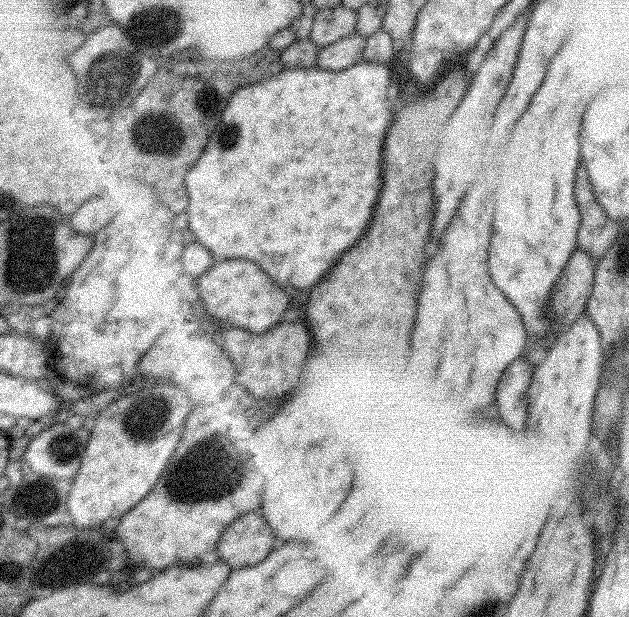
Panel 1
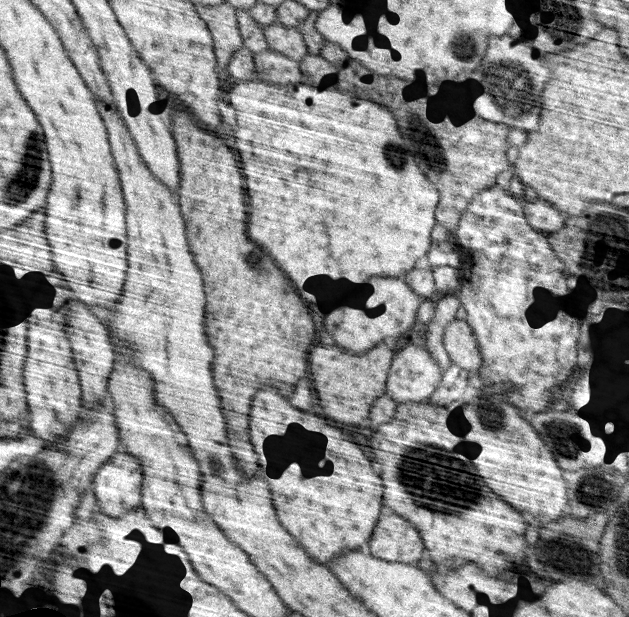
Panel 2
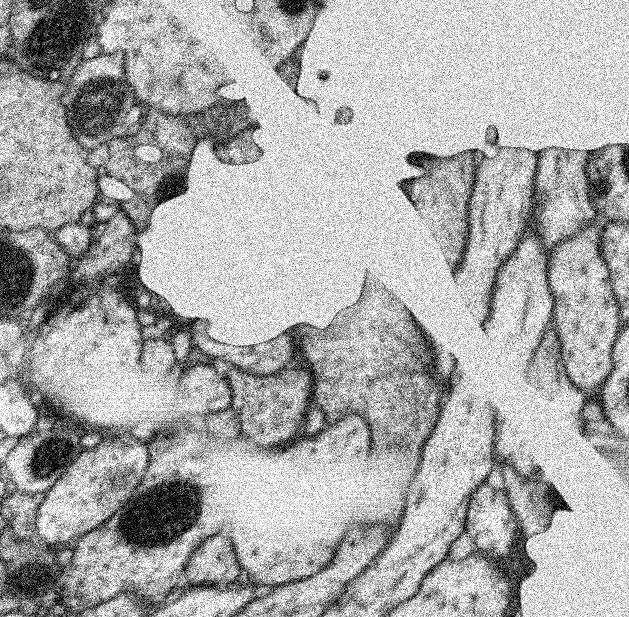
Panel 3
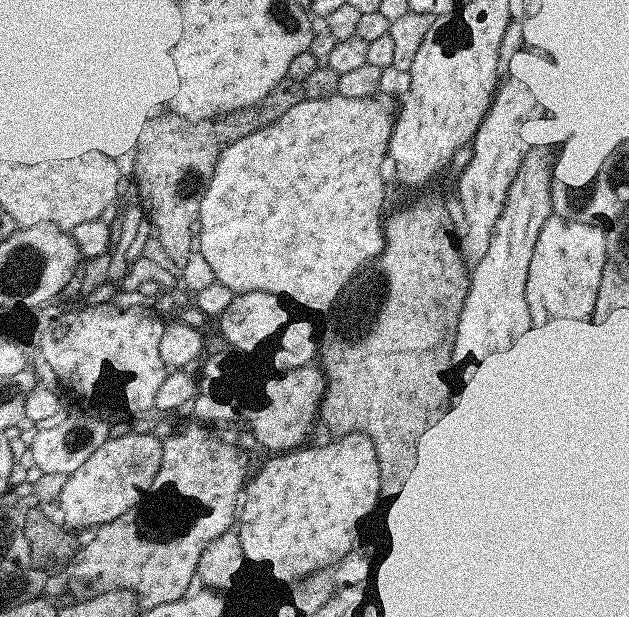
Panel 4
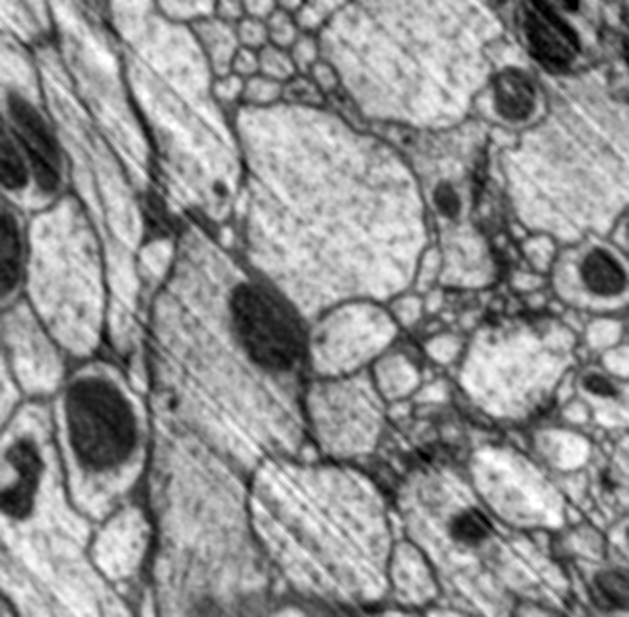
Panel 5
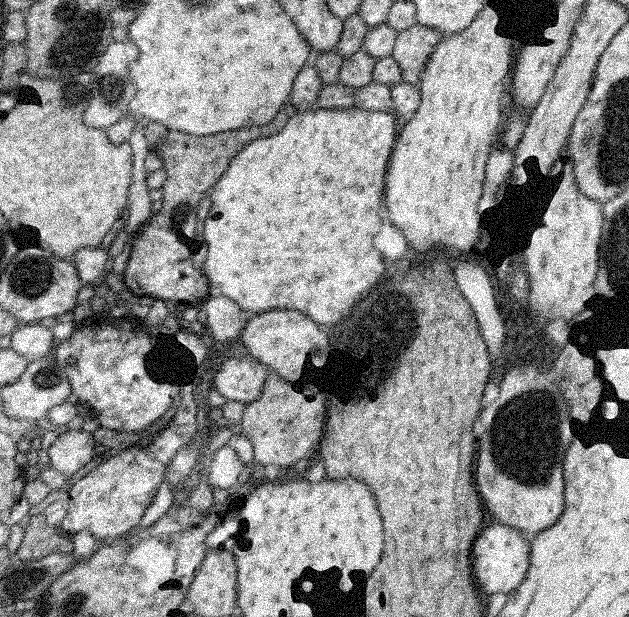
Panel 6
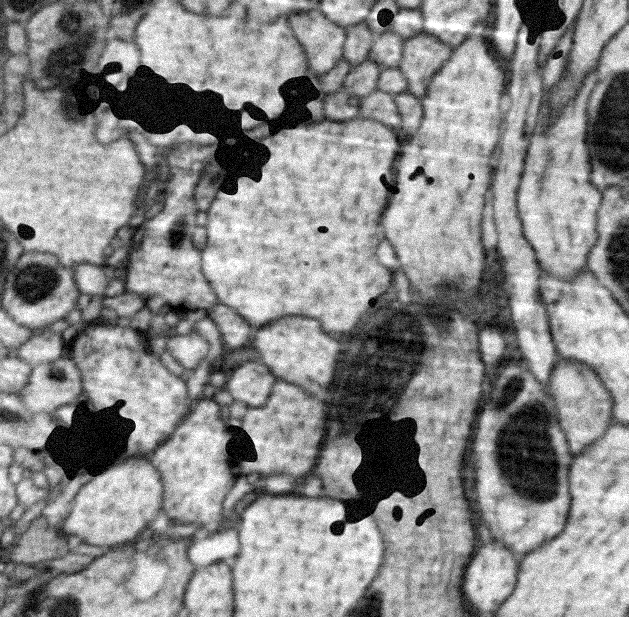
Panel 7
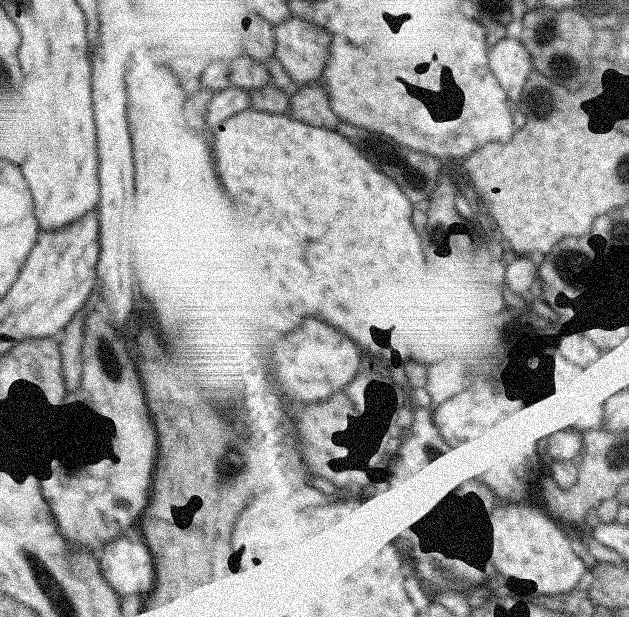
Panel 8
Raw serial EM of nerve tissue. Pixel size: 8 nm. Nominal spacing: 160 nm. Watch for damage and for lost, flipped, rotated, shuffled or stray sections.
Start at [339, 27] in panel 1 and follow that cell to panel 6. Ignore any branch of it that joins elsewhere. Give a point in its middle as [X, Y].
[356, 71]

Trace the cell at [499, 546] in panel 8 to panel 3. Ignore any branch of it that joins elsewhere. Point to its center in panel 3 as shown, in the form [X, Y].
[101, 480]

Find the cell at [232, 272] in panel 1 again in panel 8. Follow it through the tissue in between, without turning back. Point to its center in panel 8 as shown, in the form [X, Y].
[309, 367]

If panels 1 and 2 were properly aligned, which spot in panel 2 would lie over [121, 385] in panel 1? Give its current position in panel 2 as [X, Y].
[514, 375]

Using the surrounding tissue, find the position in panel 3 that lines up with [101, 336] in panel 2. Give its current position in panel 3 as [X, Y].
[541, 324]

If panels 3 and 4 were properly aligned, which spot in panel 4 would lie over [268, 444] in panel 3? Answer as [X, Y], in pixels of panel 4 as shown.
[279, 435]

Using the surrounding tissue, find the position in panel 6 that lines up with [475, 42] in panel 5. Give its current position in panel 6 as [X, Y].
[153, 42]

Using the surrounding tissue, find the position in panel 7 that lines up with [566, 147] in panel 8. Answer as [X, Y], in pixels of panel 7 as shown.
[50, 163]

